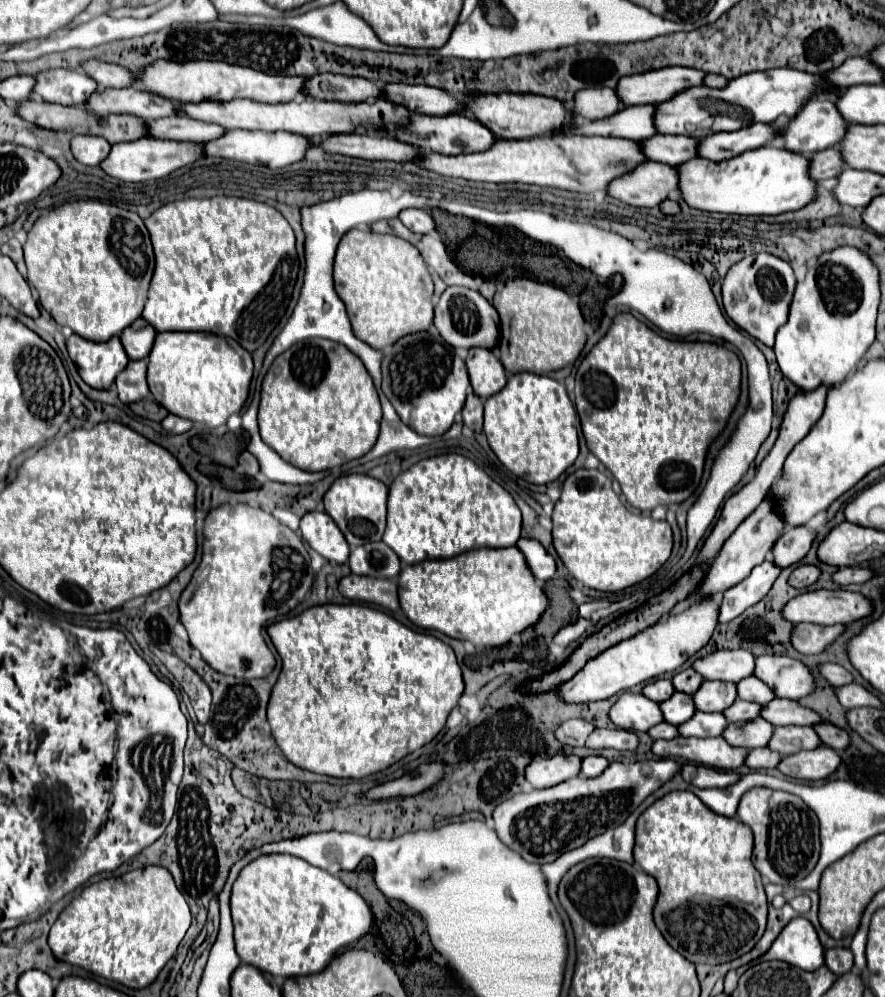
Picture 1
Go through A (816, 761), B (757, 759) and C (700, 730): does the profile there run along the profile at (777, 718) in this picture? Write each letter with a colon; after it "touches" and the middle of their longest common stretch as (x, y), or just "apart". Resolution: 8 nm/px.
A: apart
B: apart
C: apart

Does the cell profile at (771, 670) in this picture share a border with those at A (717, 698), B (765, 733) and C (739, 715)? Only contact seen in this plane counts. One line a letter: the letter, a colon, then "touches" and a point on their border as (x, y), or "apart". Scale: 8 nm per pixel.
A: apart
B: apart
C: apart

